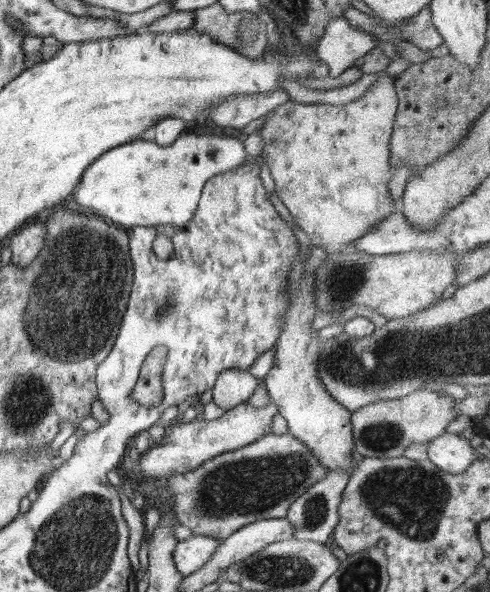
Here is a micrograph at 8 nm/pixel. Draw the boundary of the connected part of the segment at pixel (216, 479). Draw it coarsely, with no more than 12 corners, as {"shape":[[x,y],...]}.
{"shape":[[270,432],[166,479],[174,520],[222,541],[285,518],[327,473]]}

